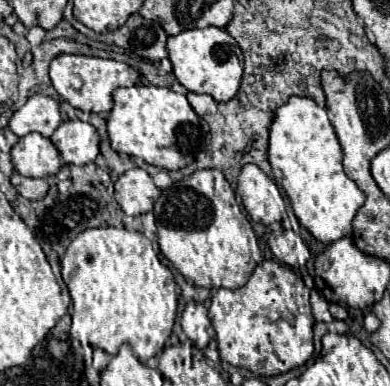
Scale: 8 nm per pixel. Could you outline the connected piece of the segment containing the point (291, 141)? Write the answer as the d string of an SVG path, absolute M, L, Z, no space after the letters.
M290 96L290 100L274 110L270 124L270 144L268 144L268 160L272 166L274 180L284 188L296 218L304 228L312 232L312 236L320 242L336 242L344 236L352 234L352 220L358 208L364 204L366 196L358 188L354 180L350 180L342 168L342 148L336 138L336 132L328 120L326 108L318 106L312 98L306 96Z

